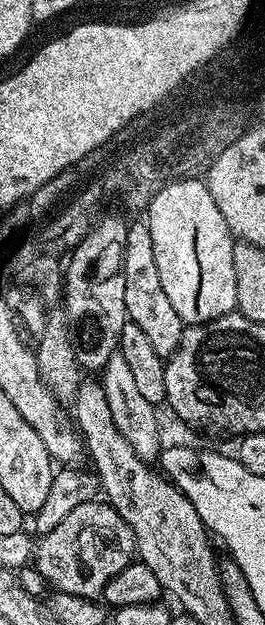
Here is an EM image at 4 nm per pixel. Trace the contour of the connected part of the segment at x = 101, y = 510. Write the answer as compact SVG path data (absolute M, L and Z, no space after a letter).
M84 501L73 508L52 532L45 533L34 544L33 566L40 571L41 577L55 591L64 591L73 593L77 597L94 599L102 596L103 587L109 585L111 578L117 573L121 573L121 569L128 567L136 555L133 529L129 529L129 525L125 525L121 513L117 513L117 509L113 509L106 501L100 501L100 503Z

